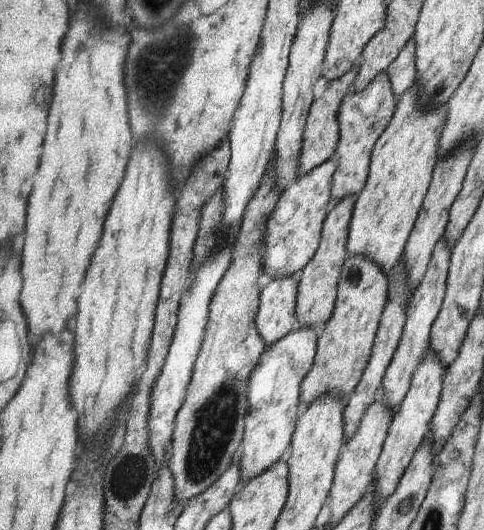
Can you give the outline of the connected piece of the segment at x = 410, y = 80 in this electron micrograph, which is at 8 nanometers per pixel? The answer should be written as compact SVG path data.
M411 37L385 69L391 85L391 92L396 96L401 96L416 82L415 51L415 43Z

